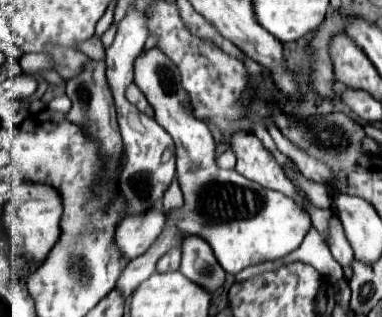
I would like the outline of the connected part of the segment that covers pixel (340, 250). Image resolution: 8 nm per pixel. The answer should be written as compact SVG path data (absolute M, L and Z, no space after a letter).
M331 217L331 229L329 229L329 239L327 245L335 257L335 261L341 267L351 267L353 263L353 249L349 247L349 241L345 239L345 233L341 231L341 223L337 217Z

